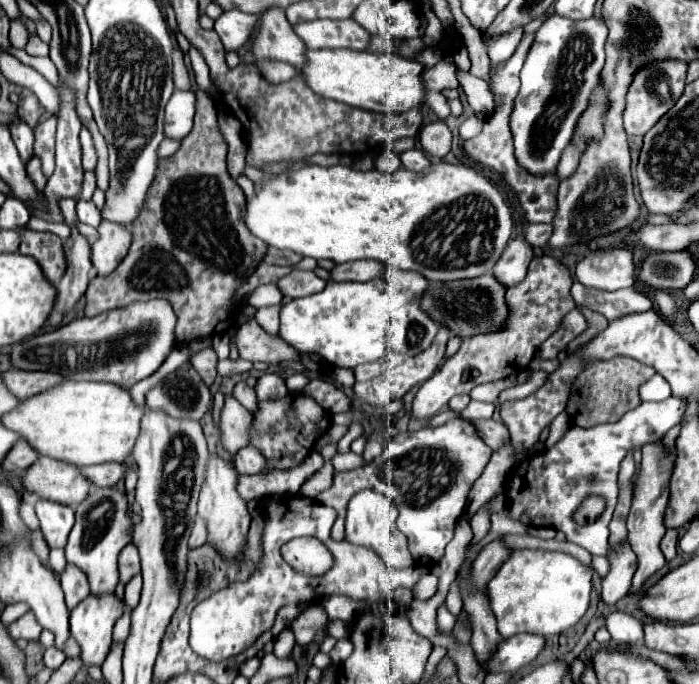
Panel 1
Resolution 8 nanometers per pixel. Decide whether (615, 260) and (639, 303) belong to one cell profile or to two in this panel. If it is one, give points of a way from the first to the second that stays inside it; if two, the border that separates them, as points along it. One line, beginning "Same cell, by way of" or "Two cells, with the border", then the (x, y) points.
Two cells, with the border (576, 281), (579, 281), (581, 282), (581, 284), (584, 284), (585, 286), (591, 288), (598, 288), (599, 290), (606, 291), (615, 291), (635, 287)

